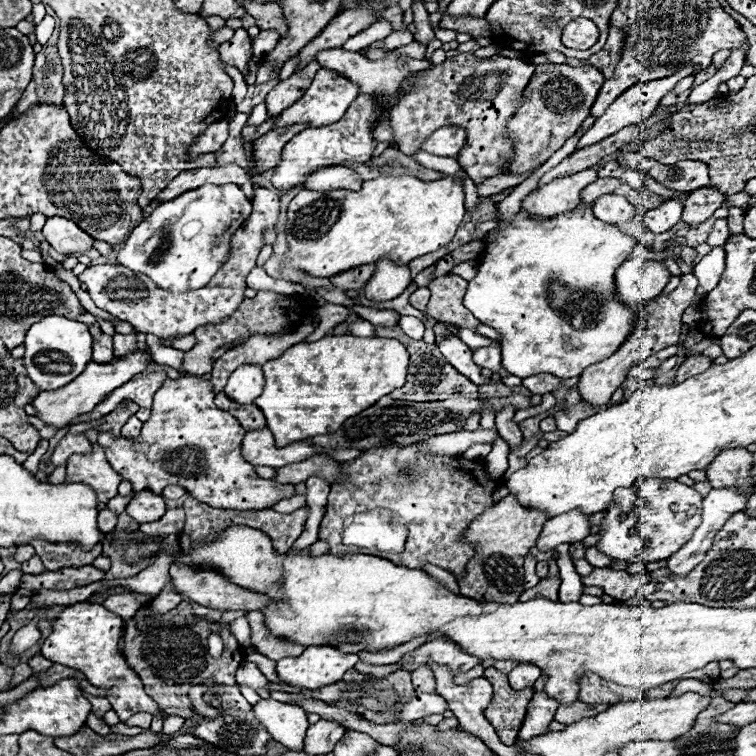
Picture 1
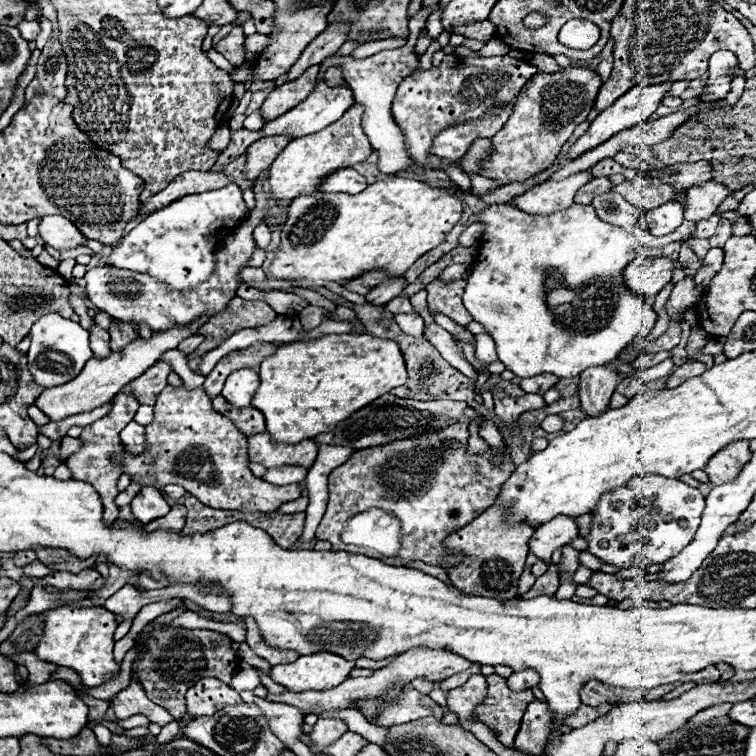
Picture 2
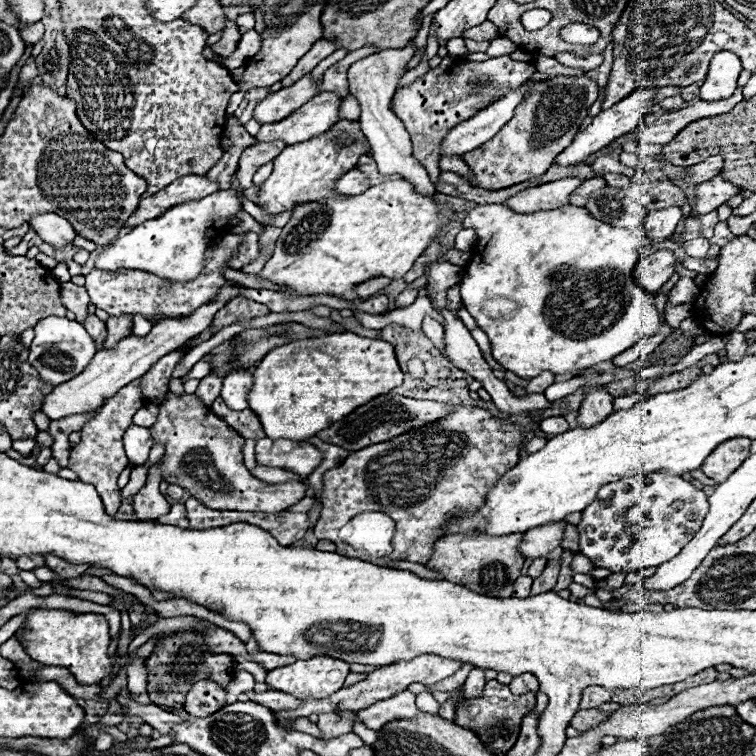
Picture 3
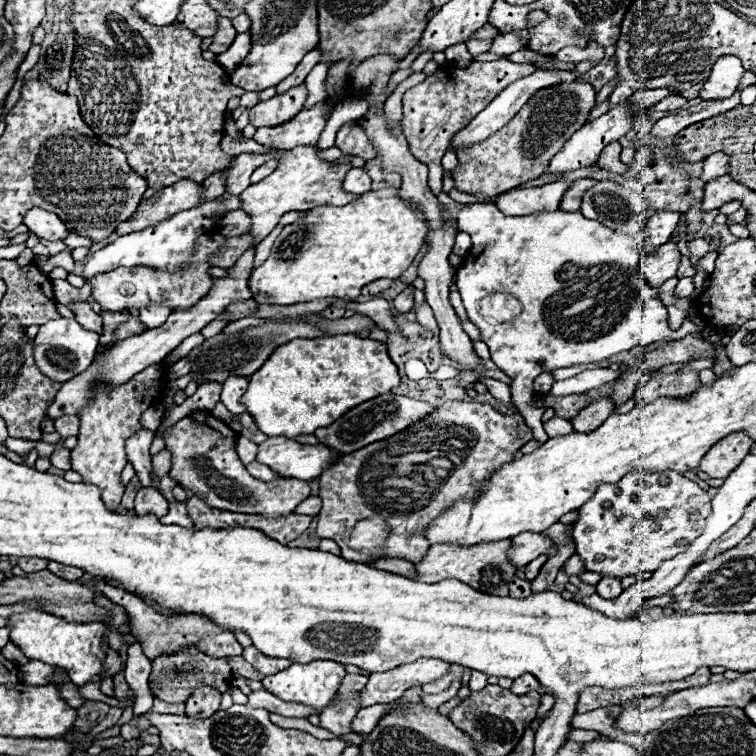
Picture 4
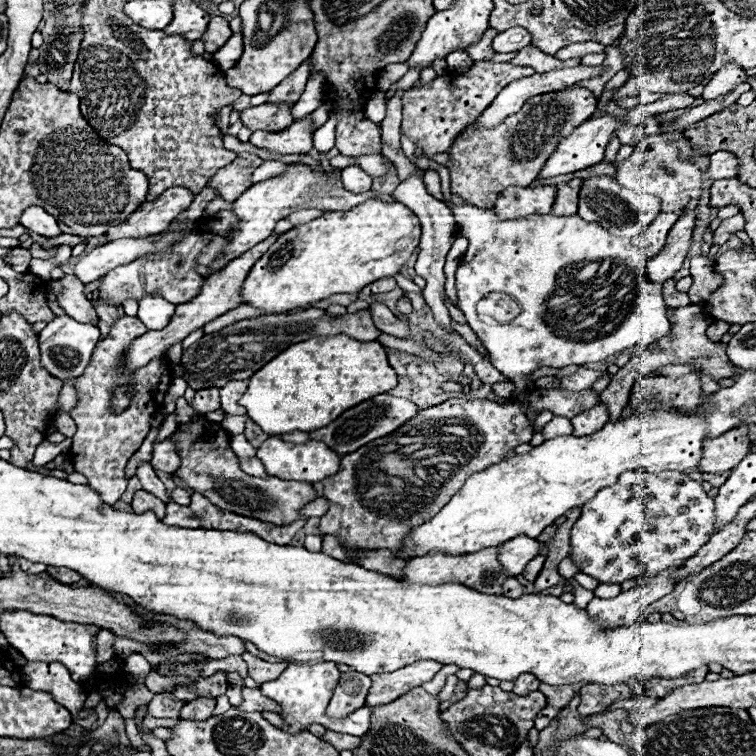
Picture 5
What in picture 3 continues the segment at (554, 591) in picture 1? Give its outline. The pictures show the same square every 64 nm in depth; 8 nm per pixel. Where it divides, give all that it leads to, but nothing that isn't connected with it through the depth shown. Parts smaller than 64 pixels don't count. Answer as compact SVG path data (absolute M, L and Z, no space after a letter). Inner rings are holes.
M550 560L544 568L544 572L534 580L532 584L532 592L530 594L540 594L546 590L552 590L558 578L558 570L560 570L560 560Z

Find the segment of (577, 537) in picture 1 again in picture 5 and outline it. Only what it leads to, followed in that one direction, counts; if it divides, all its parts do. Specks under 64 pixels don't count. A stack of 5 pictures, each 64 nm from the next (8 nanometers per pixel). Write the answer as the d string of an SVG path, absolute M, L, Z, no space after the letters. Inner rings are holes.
M516 536L514 540L508 540L506 544L502 544L498 550L498 556L500 556L500 562L504 562L504 572L508 572L508 576L522 574L528 560L532 560L540 552L540 546L542 544L538 540L528 536Z

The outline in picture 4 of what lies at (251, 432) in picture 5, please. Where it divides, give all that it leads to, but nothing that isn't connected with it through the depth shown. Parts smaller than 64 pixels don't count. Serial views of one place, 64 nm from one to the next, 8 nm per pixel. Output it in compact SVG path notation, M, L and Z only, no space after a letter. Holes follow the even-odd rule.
M240 414L238 416L240 418L240 422L242 422L242 434L246 436L246 438L250 438L252 442L256 442L256 444L262 444L264 440L266 440L266 436L258 430L258 426L256 426L256 422L252 420L252 416L250 414Z

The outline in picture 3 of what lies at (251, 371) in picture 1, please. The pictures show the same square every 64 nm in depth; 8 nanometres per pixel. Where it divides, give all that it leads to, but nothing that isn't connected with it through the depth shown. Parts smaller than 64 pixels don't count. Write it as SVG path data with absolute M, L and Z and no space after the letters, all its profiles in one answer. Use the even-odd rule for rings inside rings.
M232 372L224 378L222 386L222 398L232 410L246 410L246 394L252 388L252 374L250 372Z

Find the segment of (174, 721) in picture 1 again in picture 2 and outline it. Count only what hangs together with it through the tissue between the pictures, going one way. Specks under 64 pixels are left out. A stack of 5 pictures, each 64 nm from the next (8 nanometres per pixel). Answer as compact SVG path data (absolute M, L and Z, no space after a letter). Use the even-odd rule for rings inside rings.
M170 722L168 726L164 726L164 728L162 728L162 732L156 736L156 740L154 740L154 742L158 742L158 744L162 742L162 744L164 744L164 742L168 742L168 740L176 738L176 736L178 736L178 730L180 730L180 724L178 724L178 722Z

